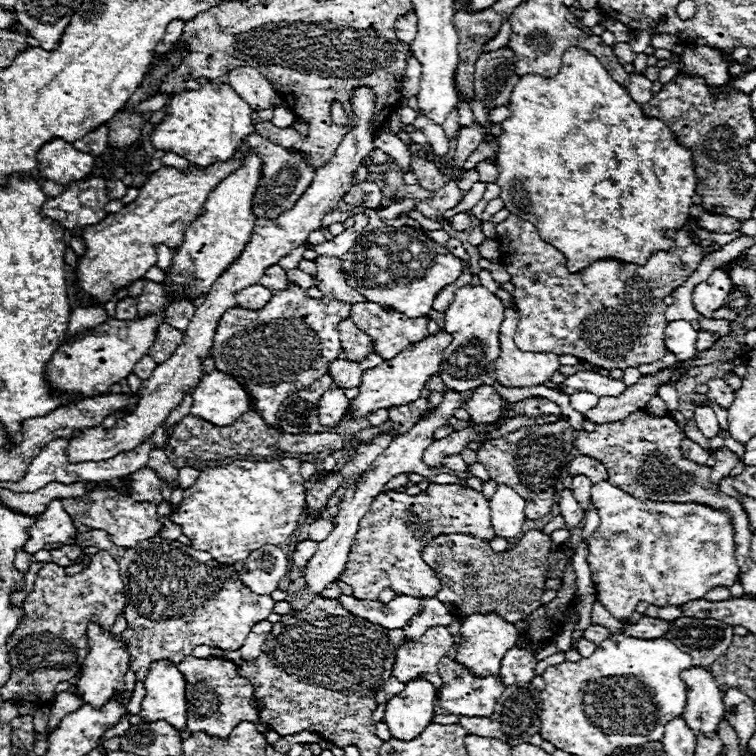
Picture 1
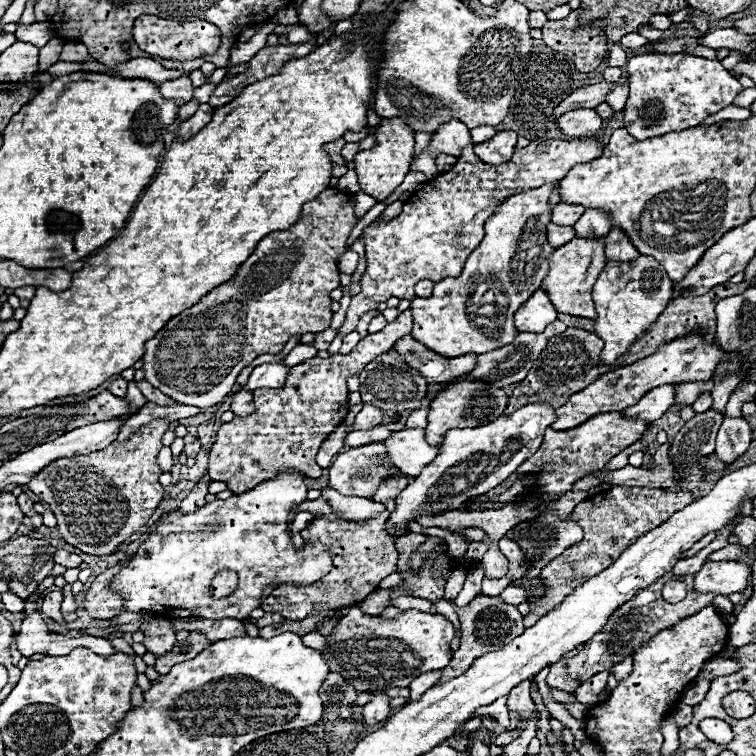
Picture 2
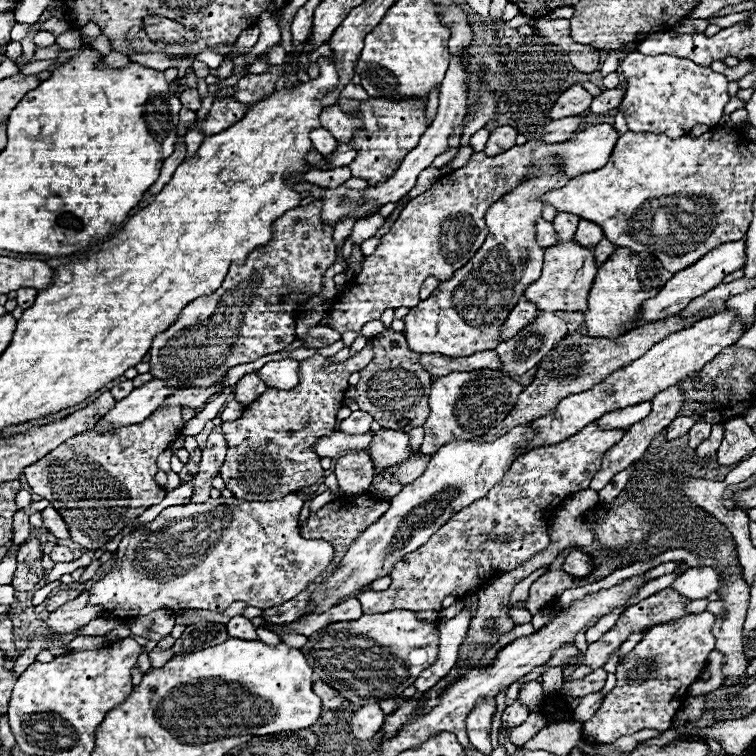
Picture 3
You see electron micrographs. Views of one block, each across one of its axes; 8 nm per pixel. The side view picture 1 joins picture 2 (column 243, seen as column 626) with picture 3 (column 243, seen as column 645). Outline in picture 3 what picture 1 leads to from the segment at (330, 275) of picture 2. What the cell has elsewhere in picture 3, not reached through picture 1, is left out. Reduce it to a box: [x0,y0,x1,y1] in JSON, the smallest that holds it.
[150,202,336,388]

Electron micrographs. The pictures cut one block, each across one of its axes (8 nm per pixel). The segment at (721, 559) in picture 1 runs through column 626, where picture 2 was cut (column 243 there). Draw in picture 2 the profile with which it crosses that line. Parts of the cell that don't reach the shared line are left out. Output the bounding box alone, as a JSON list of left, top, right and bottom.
[110,472,332,620]

